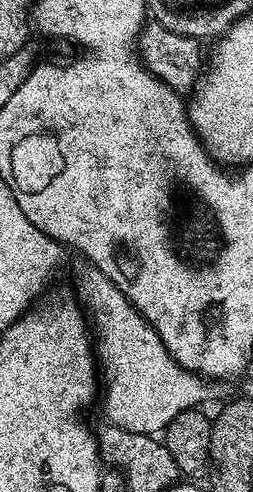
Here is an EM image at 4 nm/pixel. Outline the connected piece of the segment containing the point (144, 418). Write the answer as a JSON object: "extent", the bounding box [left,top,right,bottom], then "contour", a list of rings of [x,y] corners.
{"extent":[79,272,224,436],"contour":[[[98,272],[91,274],[84,276],[79,290],[87,301],[86,309],[93,323],[101,382],[107,385],[104,390],[102,387],[101,402],[103,398],[103,410],[110,425],[155,436],[166,431],[173,416],[202,407],[206,398],[224,397],[222,381],[208,380],[177,364],[165,348],[161,336],[157,336],[155,329],[143,319],[142,311],[128,301],[127,295],[105,275]]]}

